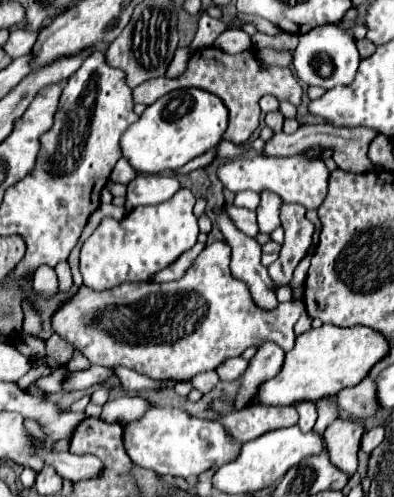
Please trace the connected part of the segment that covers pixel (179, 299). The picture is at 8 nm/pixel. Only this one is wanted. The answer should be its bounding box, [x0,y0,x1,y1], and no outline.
[52,241,304,381]

